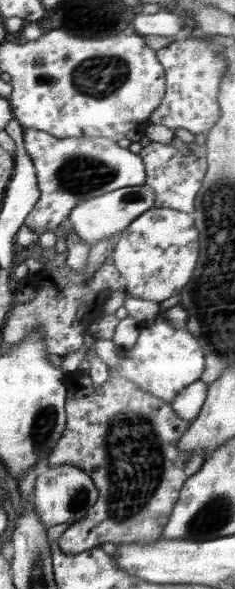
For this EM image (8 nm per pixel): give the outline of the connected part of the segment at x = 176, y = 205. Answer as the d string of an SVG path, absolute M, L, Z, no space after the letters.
M173 138L167 145L152 141L139 151L139 155L146 164L146 184L155 191L158 201L155 208L171 208L192 214L194 199L201 187L201 180L209 169L209 160L206 157L206 146L195 142L184 142Z

